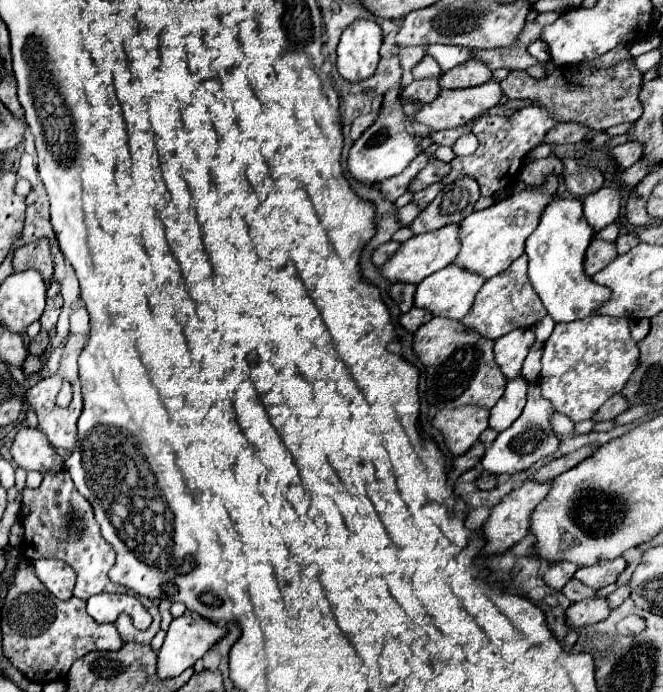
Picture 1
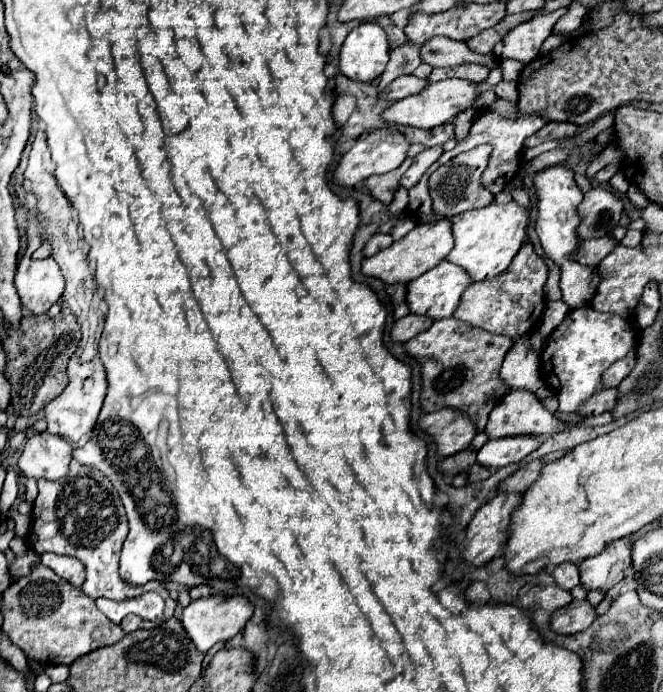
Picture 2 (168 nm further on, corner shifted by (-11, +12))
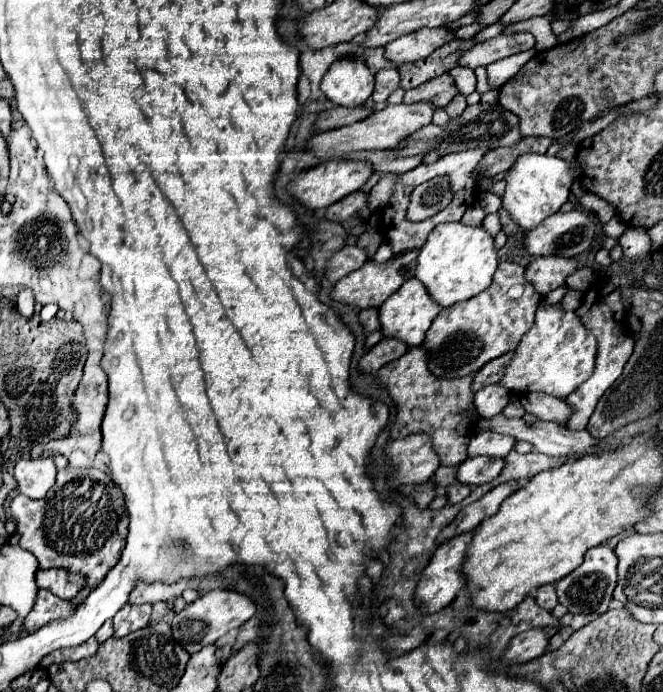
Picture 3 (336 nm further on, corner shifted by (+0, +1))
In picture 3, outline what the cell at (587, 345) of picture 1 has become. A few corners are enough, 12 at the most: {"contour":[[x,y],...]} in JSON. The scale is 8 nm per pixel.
{"contour":[[546,307],[500,385],[564,399],[594,373],[596,337]]}

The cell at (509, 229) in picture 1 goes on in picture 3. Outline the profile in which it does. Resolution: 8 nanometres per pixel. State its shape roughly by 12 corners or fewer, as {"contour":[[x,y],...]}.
{"contour":[[442,223],[420,249],[416,279],[442,305],[492,283],[494,237]]}

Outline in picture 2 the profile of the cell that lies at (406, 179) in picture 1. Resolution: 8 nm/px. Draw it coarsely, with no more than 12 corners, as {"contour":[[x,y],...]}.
{"contour":[[407,158],[399,168],[369,176],[365,190],[379,202],[389,204],[399,188],[403,172],[411,166]]}

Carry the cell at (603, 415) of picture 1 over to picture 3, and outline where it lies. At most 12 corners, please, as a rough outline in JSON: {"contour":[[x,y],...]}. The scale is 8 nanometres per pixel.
{"contour":[[522,395],[540,421],[568,423],[572,407],[552,395]]}

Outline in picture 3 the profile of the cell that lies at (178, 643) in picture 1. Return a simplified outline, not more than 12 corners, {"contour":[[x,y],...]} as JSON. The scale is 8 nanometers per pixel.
{"contour":[[210,591],[172,619],[190,655],[244,625],[256,607]]}

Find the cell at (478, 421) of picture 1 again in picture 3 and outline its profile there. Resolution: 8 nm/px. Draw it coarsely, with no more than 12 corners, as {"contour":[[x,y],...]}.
{"contour":[[426,433],[386,447],[394,483],[424,483],[440,467]]}

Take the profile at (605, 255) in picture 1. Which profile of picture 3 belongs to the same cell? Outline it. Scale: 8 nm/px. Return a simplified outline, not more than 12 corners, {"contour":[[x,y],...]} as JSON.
{"contour":[[538,257],[526,279],[540,295],[566,285],[578,257]]}

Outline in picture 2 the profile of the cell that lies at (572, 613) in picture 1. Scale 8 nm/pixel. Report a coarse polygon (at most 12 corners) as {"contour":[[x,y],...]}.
{"contour":[[573,600],[551,616],[551,630],[577,634],[591,626],[595,610]]}

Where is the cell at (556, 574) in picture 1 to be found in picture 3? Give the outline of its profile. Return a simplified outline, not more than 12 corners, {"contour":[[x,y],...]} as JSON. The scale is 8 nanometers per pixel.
{"contour":[[542,585],[536,603],[546,611],[558,605],[556,585]]}

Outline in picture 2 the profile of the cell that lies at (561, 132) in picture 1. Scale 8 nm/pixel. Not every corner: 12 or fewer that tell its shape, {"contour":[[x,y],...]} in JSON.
{"contour":[[547,122],[527,138],[525,148],[543,140],[575,136],[579,128],[569,122]]}

